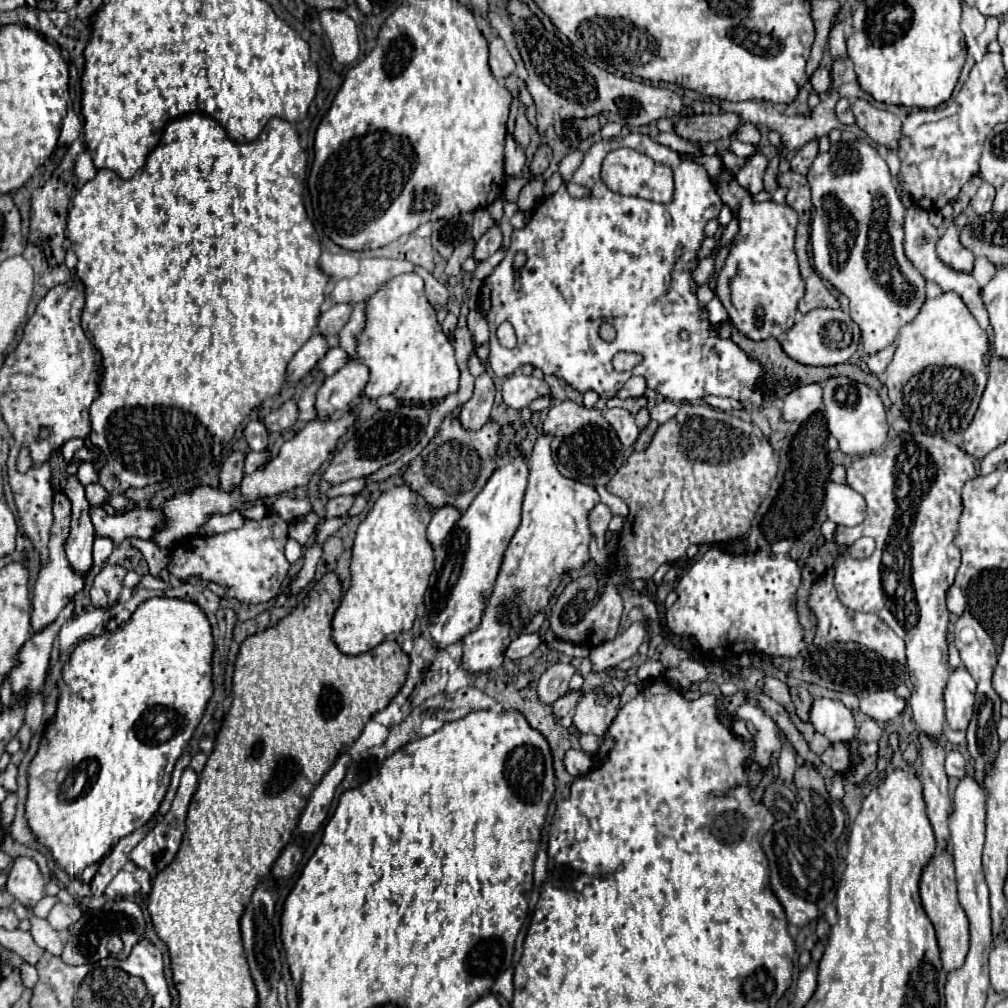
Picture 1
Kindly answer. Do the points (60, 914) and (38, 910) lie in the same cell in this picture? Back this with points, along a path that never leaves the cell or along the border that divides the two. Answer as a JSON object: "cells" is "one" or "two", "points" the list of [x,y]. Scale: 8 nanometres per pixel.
{"cells":"two","points":[[46,919],[48,917],[48,913],[50,912],[50,910],[52,910],[52,908],[60,901]]}

